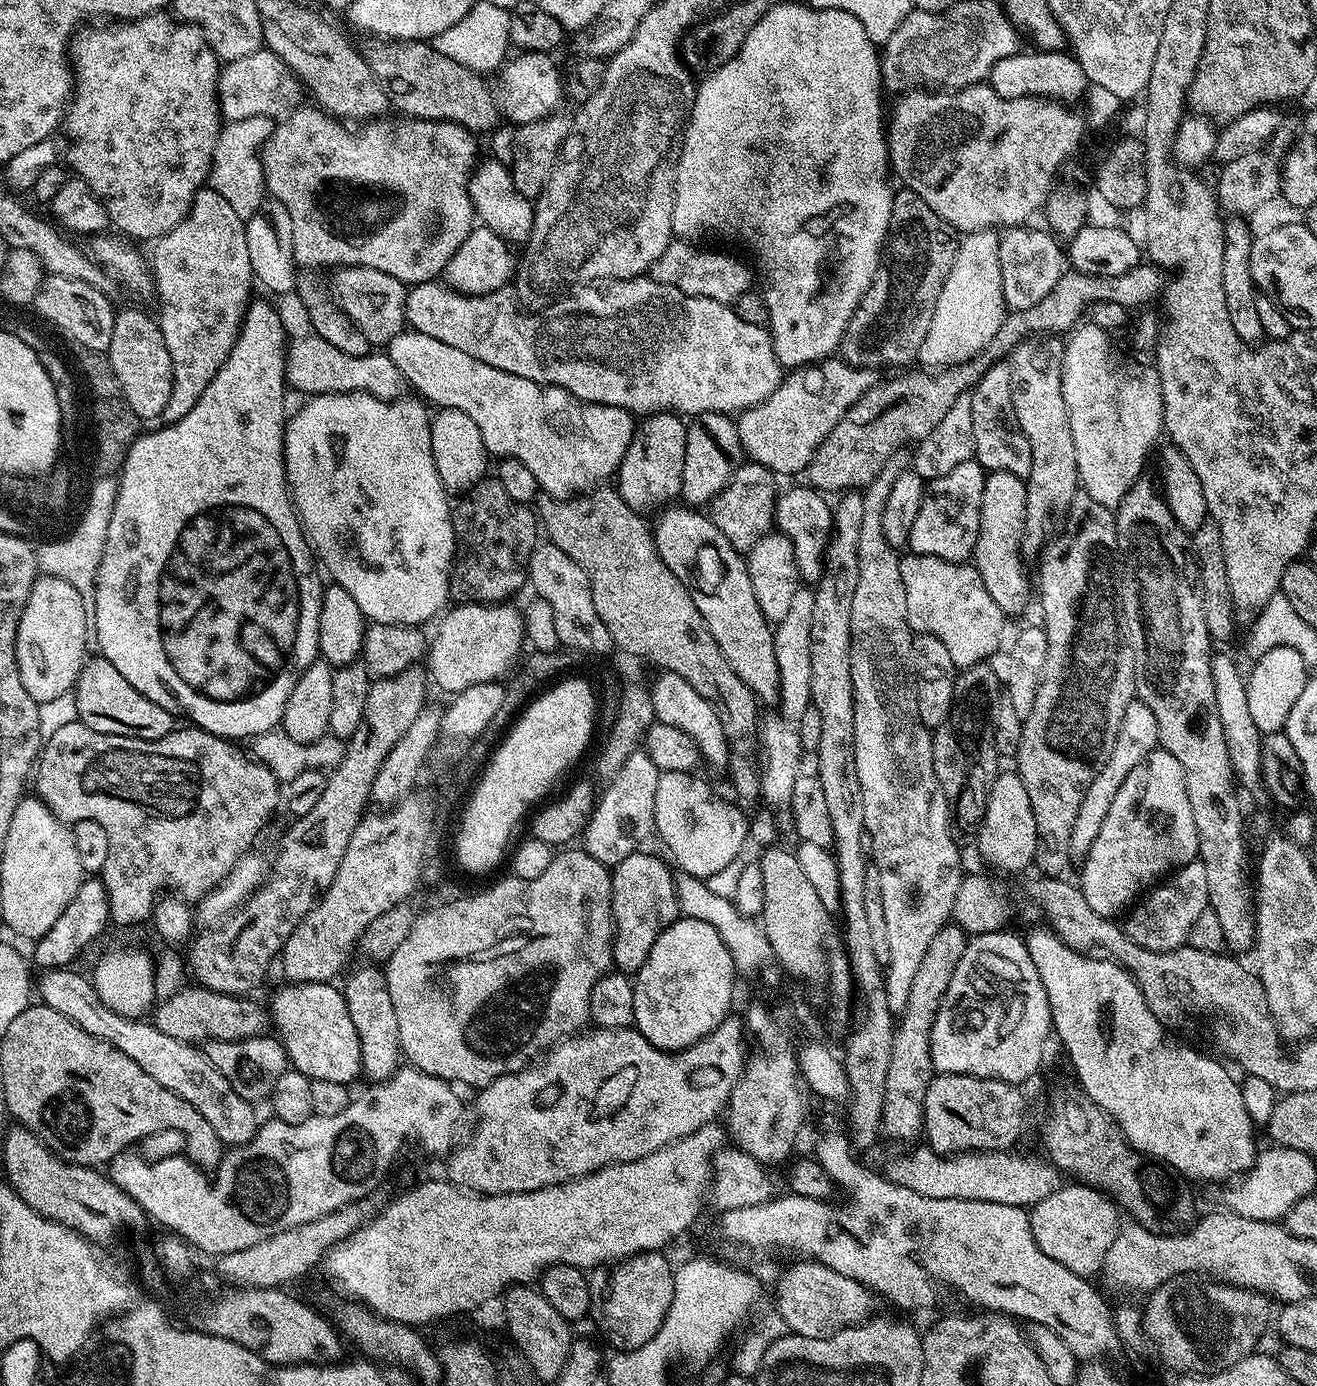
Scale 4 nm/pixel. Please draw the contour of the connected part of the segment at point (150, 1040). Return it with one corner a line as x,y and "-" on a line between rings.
75,967
49,968
39,973
35,981
34,988
38,993
39,1003
50,1006
50,1010
58,1010
58,1014
66,1014
70,1022
82,1026
86,1034
94,1034
94,1038
102,1038
102,1042
110,1042
126,1058
134,1058
154,1082
159,1082
161,1086
166,1086
178,1098
190,1102
206,1122
210,1122
210,1130
218,1134
221,1145
235,1146
250,1142
254,1138
258,1125
254,1120
253,1101
242,1098
234,1086
210,1062
207,1051
203,1047
187,1044
178,1038
170,1038
158,1030
155,1023
144,1018
133,1018
123,1016
110,1010
96,993
95,986
91,979
80,972
75,972

